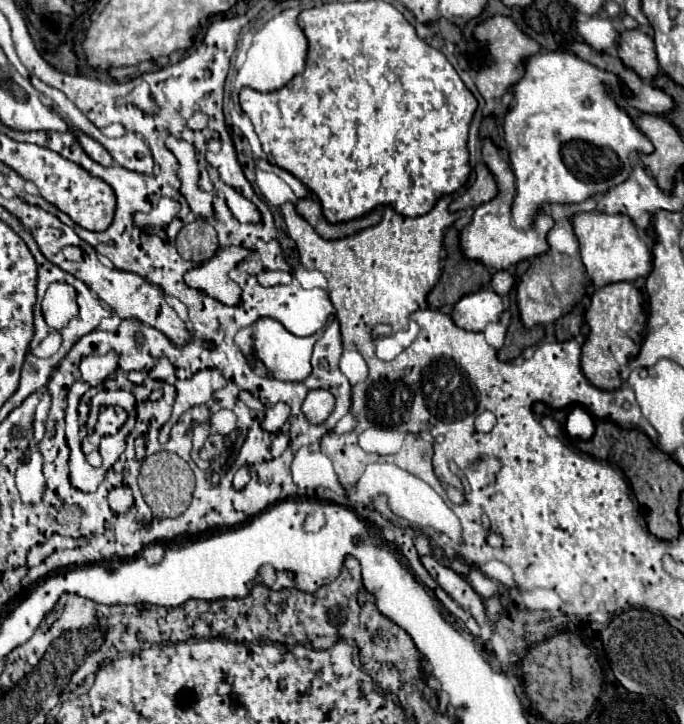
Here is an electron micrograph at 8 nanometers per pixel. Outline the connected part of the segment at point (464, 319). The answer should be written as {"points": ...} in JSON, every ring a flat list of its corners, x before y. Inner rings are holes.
{"points":[[480,289,462,297,452,311,452,319,466,331,484,331,488,323,498,323,504,311,502,299,492,289]]}

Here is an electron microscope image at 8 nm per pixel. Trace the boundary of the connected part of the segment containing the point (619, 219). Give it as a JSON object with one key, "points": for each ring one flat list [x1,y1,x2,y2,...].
{"points":[[592,211,574,215,572,225,580,241,582,263,596,287,604,287,608,283,618,281,636,281,638,277,646,277,652,271,652,253,640,239,636,225,632,225,630,217,624,217,622,213,608,215]]}

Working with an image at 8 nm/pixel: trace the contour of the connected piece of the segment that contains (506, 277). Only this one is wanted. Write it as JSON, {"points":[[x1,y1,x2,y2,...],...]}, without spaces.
{"points":[[496,271,492,275,492,289,500,295,506,295,514,285,514,277,508,271]]}

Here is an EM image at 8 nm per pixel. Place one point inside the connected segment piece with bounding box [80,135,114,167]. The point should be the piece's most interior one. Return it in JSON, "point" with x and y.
{"point":[93,148]}

